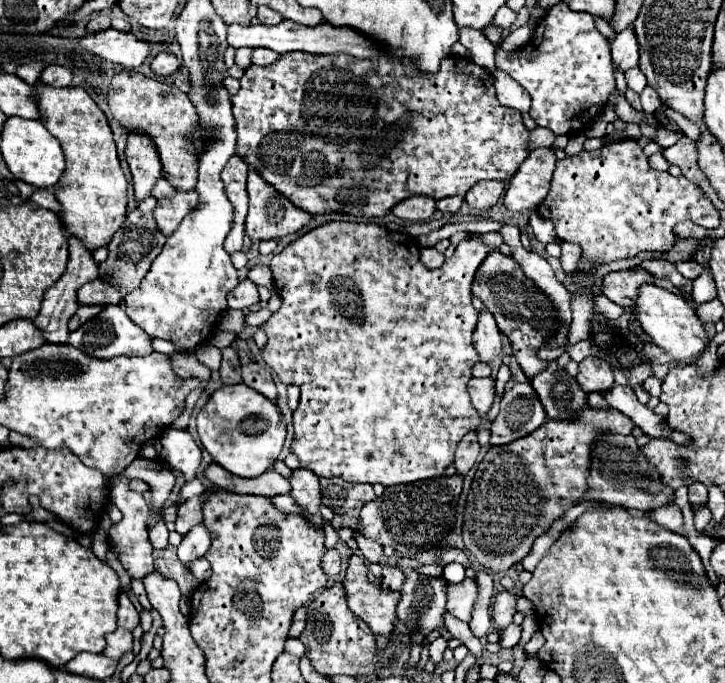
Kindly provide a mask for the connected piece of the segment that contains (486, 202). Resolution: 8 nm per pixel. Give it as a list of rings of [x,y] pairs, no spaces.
[[[488,180],[488,182],[478,182],[470,188],[470,192],[466,194],[466,202],[470,208],[478,208],[478,210],[488,210],[494,204],[498,204],[498,200],[504,194],[504,182],[498,180]]]

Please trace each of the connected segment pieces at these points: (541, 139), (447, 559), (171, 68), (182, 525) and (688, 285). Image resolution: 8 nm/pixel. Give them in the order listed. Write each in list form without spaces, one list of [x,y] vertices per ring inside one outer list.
[[[534,128],[528,136],[528,148],[530,150],[536,150],[536,148],[550,148],[552,142],[554,142],[554,134],[548,130],[548,128]]]
[[[452,546],[442,548],[442,550],[440,550],[440,554],[436,556],[436,560],[438,560],[438,564],[440,564],[440,566],[446,566],[446,564],[450,564],[450,562],[460,562],[464,568],[468,568],[468,566],[470,566],[468,556],[466,556],[460,548],[452,548]]]
[[[160,52],[154,60],[152,60],[152,70],[160,76],[170,76],[180,68],[180,60],[170,54],[170,52]]]
[[[202,496],[190,498],[188,502],[178,504],[178,520],[176,520],[176,532],[186,536],[196,524],[202,524]]]
[[[662,258],[644,260],[644,262],[640,264],[640,268],[644,268],[646,272],[650,272],[650,274],[654,274],[654,276],[658,276],[658,278],[670,280],[670,282],[672,282],[676,288],[680,288],[680,290],[686,290],[686,292],[692,290],[692,280],[684,278],[684,276],[676,270],[676,266],[674,266],[672,262],[668,262],[668,260],[662,260]]]

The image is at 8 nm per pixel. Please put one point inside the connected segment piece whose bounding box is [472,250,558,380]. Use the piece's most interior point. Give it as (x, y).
(522, 313)

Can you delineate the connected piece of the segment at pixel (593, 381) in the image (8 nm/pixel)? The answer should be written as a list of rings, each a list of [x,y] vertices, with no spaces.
[[[586,358],[580,362],[580,370],[576,374],[576,382],[586,394],[606,392],[606,388],[614,386],[614,374],[608,362],[598,358]]]

